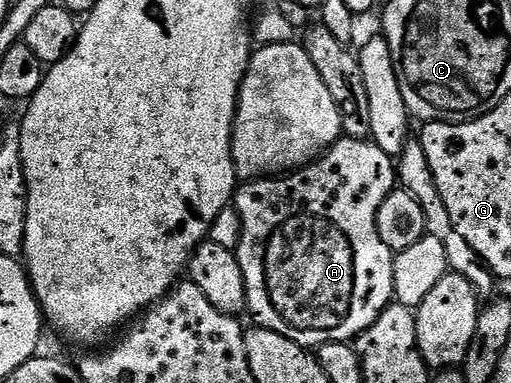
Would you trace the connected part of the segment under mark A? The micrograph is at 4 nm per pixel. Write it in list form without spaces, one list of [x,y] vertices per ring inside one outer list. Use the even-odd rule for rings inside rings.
[[[346,136],[340,137],[339,141],[334,142],[323,157],[315,159],[311,165],[305,166],[301,170],[296,170],[286,176],[244,181],[235,191],[233,210],[239,213],[239,222],[243,225],[243,231],[239,234],[237,257],[239,272],[245,280],[247,289],[246,313],[255,317],[254,325],[264,330],[277,332],[304,348],[318,348],[330,342],[350,343],[365,333],[381,316],[383,309],[392,305],[395,297],[393,292],[395,254],[383,243],[377,232],[377,212],[396,186],[397,166],[392,155],[381,152],[381,148],[377,148],[377,144],[368,139]]]

